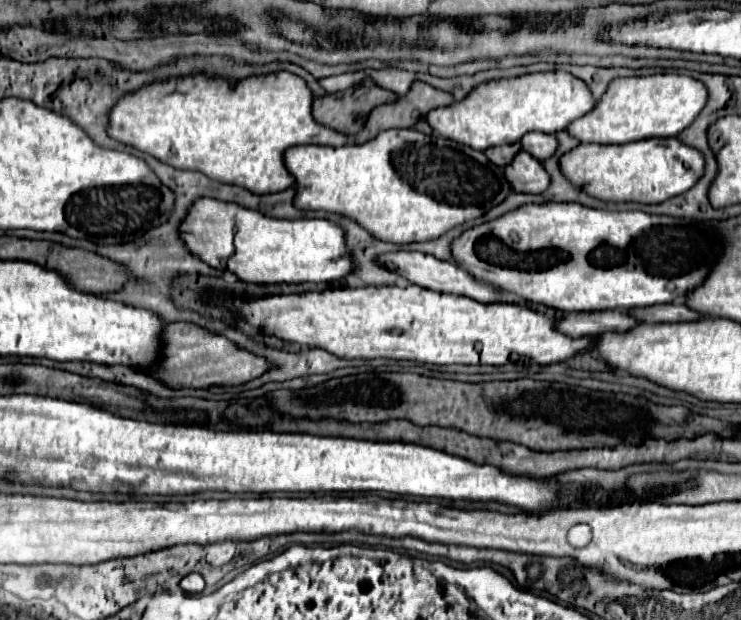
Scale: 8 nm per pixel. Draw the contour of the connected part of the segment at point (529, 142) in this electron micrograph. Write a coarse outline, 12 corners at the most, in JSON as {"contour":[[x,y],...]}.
{"contour":[[529,133],[523,151],[535,159],[549,159],[559,141],[555,135]]}

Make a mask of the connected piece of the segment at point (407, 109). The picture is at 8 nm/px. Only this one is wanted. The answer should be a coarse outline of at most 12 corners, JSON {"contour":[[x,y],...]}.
{"contour":[[427,83],[371,111],[355,143],[409,129],[429,111],[455,103]]}

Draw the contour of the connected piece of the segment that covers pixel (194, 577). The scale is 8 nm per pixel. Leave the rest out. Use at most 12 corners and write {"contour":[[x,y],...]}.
{"contour":[[189,573],[181,581],[187,593],[201,593],[205,581],[199,573]]}

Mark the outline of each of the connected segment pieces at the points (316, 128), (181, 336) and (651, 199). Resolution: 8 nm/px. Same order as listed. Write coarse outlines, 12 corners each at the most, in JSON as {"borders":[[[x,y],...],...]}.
{"borders":[[[287,71],[185,77],[111,111],[113,139],[253,193],[285,151],[341,145]],[[195,323],[167,327],[173,389],[243,385],[273,363]],[[675,139],[579,145],[561,169],[601,201],[663,203],[705,173]]]}

